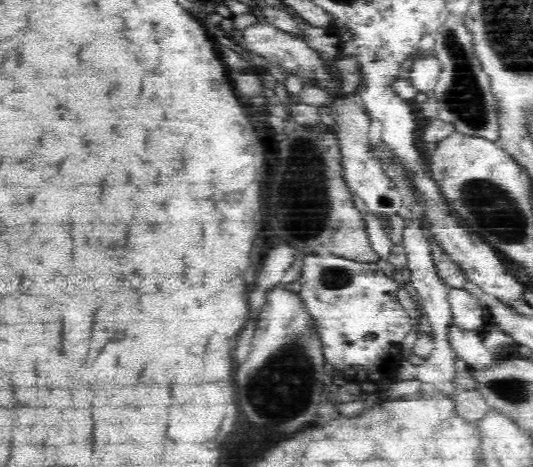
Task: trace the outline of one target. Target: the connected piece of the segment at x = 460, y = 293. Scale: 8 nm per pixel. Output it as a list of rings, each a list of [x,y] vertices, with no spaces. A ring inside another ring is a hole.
[[[450,289],[448,301],[451,308],[453,320],[462,328],[473,328],[483,332],[483,311],[478,298],[471,296],[465,289]]]

